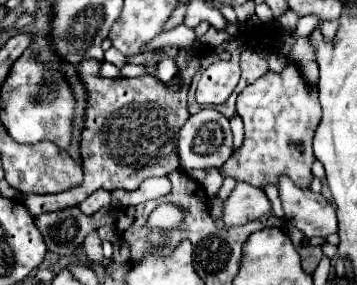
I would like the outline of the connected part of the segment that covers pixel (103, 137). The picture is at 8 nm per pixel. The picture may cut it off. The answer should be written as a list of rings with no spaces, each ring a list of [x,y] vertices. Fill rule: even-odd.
[[[180,49],[174,57],[178,67],[180,85],[170,87],[152,75],[142,75],[134,79],[116,77],[106,79],[98,77],[102,67],[96,59],[86,59],[80,63],[78,73],[88,89],[88,109],[86,109],[86,127],[82,133],[80,153],[84,159],[84,183],[64,193],[56,195],[24,195],[22,203],[40,215],[46,211],[60,211],[64,207],[74,207],[82,203],[96,189],[138,189],[144,179],[154,175],[168,175],[178,169],[178,151],[176,135],[178,129],[186,123],[190,113],[186,111],[186,95],[190,81],[200,69],[202,53],[194,49]],[[162,137],[168,137],[162,141]]]

